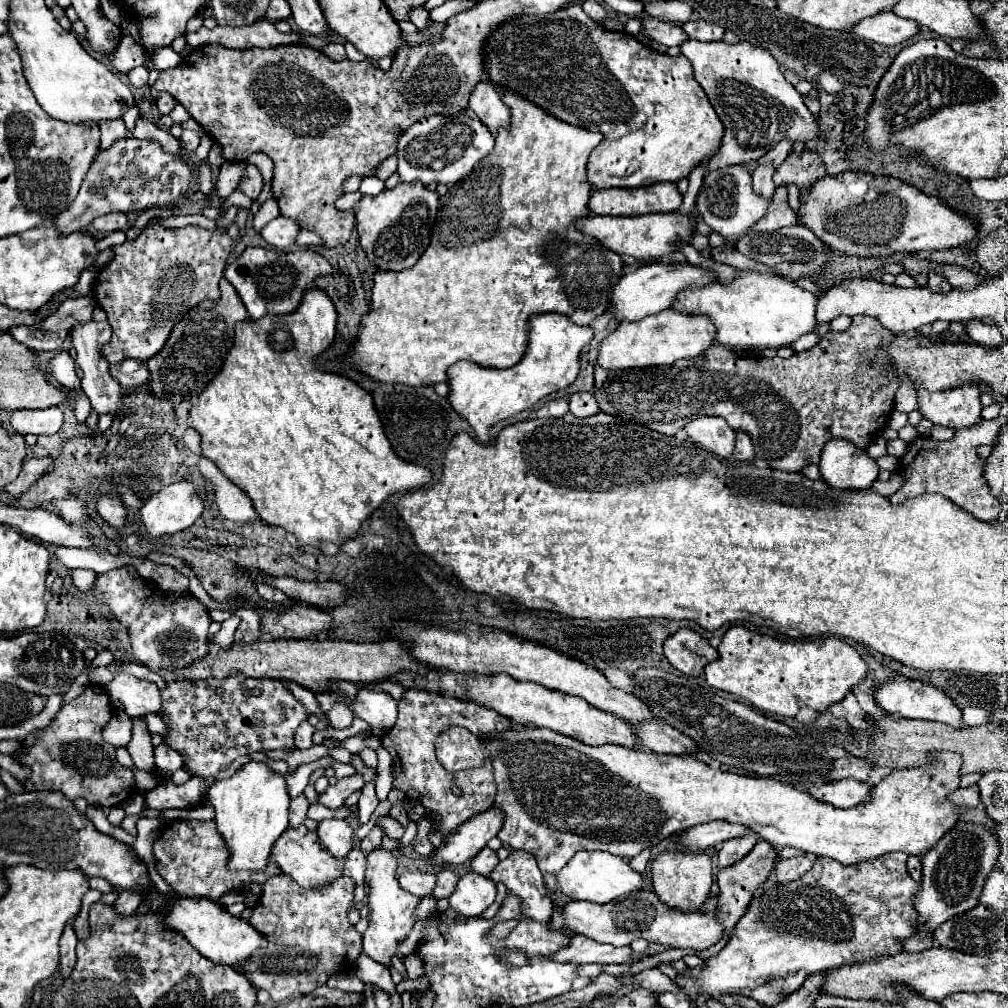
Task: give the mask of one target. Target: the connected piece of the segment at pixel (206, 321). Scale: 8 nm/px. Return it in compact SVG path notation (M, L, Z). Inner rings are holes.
M221 279L219 289L221 297L217 301L203 301L193 307L179 321L179 325L175 325L167 339L167 345L147 361L147 367L151 371L149 389L155 397L165 397L179 403L185 397L191 397L195 393L199 395L221 369L233 345L233 327L237 321L247 319L247 309L227 279Z

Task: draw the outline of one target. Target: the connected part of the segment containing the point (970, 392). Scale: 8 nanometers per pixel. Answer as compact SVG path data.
M961 385L943 393L923 393L923 389L917 389L917 405L923 417L935 425L961 429L979 421L983 409L979 395L977 385Z

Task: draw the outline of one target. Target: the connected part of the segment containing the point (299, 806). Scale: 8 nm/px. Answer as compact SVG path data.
M299 795L299 797L291 799L291 805L289 805L289 825L291 827L299 827L305 821L307 809L309 809L309 801L307 801L305 795Z

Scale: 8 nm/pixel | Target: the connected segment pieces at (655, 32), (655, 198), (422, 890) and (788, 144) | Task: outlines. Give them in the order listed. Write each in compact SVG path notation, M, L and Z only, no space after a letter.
M643 17L641 19L641 31L649 39L663 43L667 47L681 45L683 41L687 41L687 35L683 33L683 29L679 25L669 23L669 21L661 21L661 19L655 19L655 17Z
M655 183L637 189L601 189L595 191L587 203L595 215L637 217L649 213L673 213L679 209L683 197L673 183Z
M405 871L399 875L399 883L405 891L419 895L419 897L427 897L431 895L431 889L435 887L437 877L431 873L419 873L419 871Z
M787 139L779 141L779 145L775 145L771 151L767 151L763 155L763 161L773 163L773 165L781 165L791 151L793 151L793 141L787 141Z

